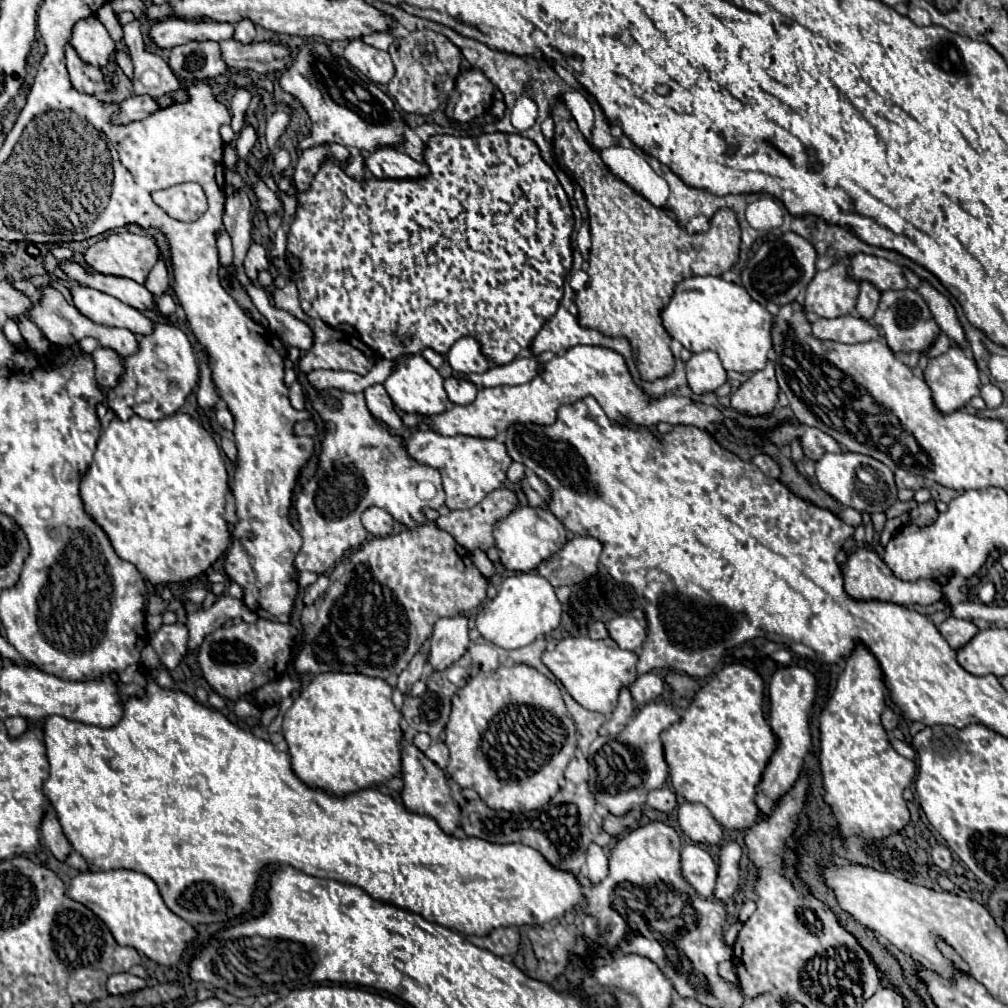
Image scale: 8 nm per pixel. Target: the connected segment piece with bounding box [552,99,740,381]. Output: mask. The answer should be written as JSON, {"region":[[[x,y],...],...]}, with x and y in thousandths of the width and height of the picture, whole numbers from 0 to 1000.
{"region":[[[558,98],[550,102],[548,118],[552,124],[550,154],[556,166],[562,166],[575,182],[585,213],[587,247],[581,269],[583,281],[571,291],[573,318],[603,334],[623,334],[637,376],[649,378],[665,372],[669,352],[665,348],[665,332],[655,318],[655,307],[665,299],[671,281],[677,277],[685,273],[716,273],[732,259],[734,223],[730,211],[718,205],[706,215],[700,231],[685,233],[657,205],[647,203],[601,166],[595,152],[573,130]]]}

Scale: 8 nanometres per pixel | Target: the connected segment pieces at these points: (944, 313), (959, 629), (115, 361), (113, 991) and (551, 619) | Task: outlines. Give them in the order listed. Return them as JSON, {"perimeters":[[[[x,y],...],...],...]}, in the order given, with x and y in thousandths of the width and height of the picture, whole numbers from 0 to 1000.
{"perimeters":[[[[915,279],[915,285],[911,287],[911,291],[919,297],[929,320],[942,334],[942,338],[948,340],[952,346],[958,346],[958,330],[948,314],[944,301],[937,293],[933,293],[927,285],[923,285],[919,279]]],[[[940,612],[933,620],[933,628],[937,630],[937,634],[940,636],[940,640],[944,644],[954,644],[956,640],[960,640],[966,634],[966,630],[970,628],[970,622],[966,622],[966,618],[958,616],[958,614]]],[[[97,344],[91,350],[91,356],[93,356],[93,372],[95,372],[97,384],[99,386],[113,384],[113,380],[117,378],[117,372],[121,370],[121,356],[117,356],[113,348],[105,348],[101,344]]],[[[119,965],[119,967],[109,967],[105,973],[105,981],[109,987],[121,987],[121,985],[129,985],[129,983],[137,983],[143,981],[145,973],[129,967],[129,965]]],[[[514,568],[500,574],[498,584],[480,602],[480,608],[472,614],[472,624],[480,634],[498,644],[514,644],[526,640],[530,634],[546,630],[556,620],[556,596],[550,582],[532,568]]]]}

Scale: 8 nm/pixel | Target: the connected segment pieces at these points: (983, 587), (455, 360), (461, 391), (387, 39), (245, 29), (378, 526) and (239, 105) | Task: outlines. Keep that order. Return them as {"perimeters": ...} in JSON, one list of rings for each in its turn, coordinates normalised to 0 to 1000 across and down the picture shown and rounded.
{"perimeters":[[[[983,577],[975,578],[970,582],[970,588],[966,592],[960,592],[960,596],[972,596],[972,598],[984,598],[988,589],[987,580]]],[[[466,334],[454,336],[444,348],[444,360],[454,370],[478,370],[488,364],[488,360],[478,352],[474,340]]],[[[444,374],[440,378],[440,386],[444,390],[444,396],[452,402],[466,402],[472,396],[472,390],[474,390],[470,380],[462,380],[462,378],[456,378],[456,376],[450,376],[450,374]]],[[[373,31],[373,33],[363,35],[359,41],[365,43],[365,45],[369,45],[369,47],[373,47],[373,49],[385,49],[389,45],[391,37],[387,33],[383,33],[383,31]]],[[[238,19],[234,23],[234,33],[232,39],[236,39],[238,43],[250,43],[254,39],[254,29],[252,23],[248,19]]],[[[367,503],[359,509],[359,521],[361,525],[371,531],[371,533],[383,533],[389,529],[391,515],[383,505],[377,503]]],[[[236,86],[232,96],[230,96],[228,110],[230,110],[230,128],[232,128],[234,134],[238,134],[240,128],[242,128],[242,112],[244,112],[244,108],[248,104],[248,98],[250,98],[250,94],[242,86]]]]}

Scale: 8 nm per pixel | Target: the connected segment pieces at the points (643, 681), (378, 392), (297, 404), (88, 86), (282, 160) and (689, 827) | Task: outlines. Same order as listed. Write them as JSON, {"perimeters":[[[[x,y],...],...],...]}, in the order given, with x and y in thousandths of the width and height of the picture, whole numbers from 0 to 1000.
{"perimeters":[[[[641,668],[631,674],[631,678],[625,682],[625,689],[631,699],[641,699],[657,689],[659,676],[647,668]]],[[[369,382],[369,384],[365,384],[361,390],[363,390],[363,402],[365,402],[367,410],[369,410],[373,416],[377,416],[379,420],[383,420],[393,432],[397,432],[397,434],[401,434],[401,436],[409,434],[409,426],[403,424],[403,422],[399,420],[397,412],[391,408],[389,396],[385,394],[381,382]]],[[[296,378],[288,384],[288,398],[290,398],[290,404],[294,408],[302,406],[302,390],[300,390],[300,382]]],[[[65,45],[65,66],[69,72],[69,80],[75,90],[85,94],[99,94],[107,90],[107,82],[97,66],[89,66],[81,63],[71,45]]],[[[277,148],[274,152],[274,161],[269,173],[276,173],[286,167],[287,160],[289,160],[288,153],[283,148]]],[[[677,797],[673,801],[673,816],[677,824],[688,834],[688,836],[702,836],[702,838],[714,838],[718,832],[716,820],[706,811],[706,807],[688,797]]]]}

